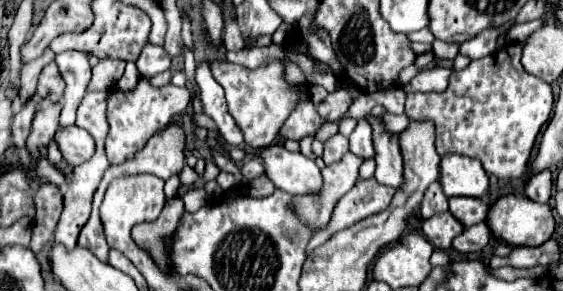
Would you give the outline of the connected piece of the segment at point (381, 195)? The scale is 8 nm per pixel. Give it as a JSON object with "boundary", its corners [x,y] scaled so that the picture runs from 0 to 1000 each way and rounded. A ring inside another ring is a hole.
{"boundary":[[[664,608],[661,615],[636,615],[632,636],[604,677],[604,691],[593,711],[590,732],[590,766],[583,780],[575,780],[575,794],[561,794],[547,835],[547,869],[554,869],[561,849],[575,842],[593,801],[622,780],[632,759],[643,759],[650,746],[657,746],[661,732],[682,725],[696,677],[700,677],[703,649],[675,636]]]}

